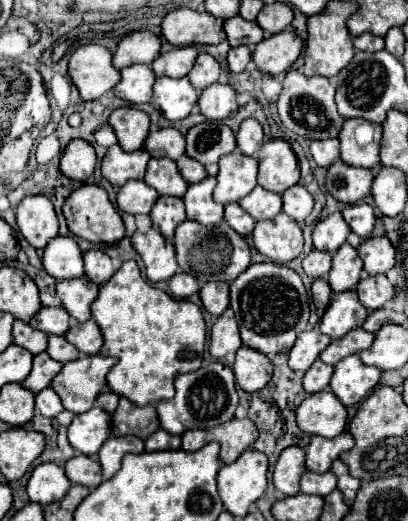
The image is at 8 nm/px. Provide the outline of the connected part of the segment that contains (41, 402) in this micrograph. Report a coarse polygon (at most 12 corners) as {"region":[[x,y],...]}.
{"region":[[54,389],[36,395],[36,409],[44,417],[56,417],[64,407]]}

